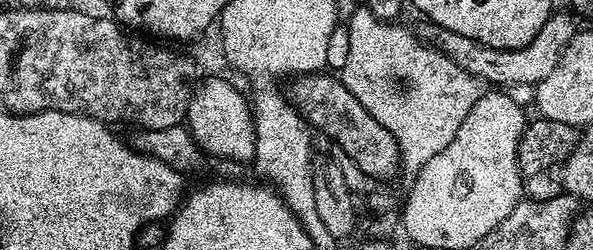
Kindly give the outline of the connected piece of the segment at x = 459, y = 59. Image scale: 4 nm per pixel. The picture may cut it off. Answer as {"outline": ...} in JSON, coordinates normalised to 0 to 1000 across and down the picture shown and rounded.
{"outline":[[[929,80],[921,88],[919,116],[911,124],[897,176],[879,196],[828,192],[816,184],[811,168],[799,168],[788,144],[769,136],[759,120],[745,120],[744,108],[728,96],[718,100],[715,148],[728,160],[737,196],[747,204],[755,232],[767,240],[767,256],[774,256],[774,272],[789,280],[793,296],[803,296],[820,332],[828,328],[826,340],[894,336],[894,344],[904,344],[922,312],[927,284],[946,248],[951,196],[965,152],[961,120],[943,104],[936,108],[934,96],[936,88]]]}

